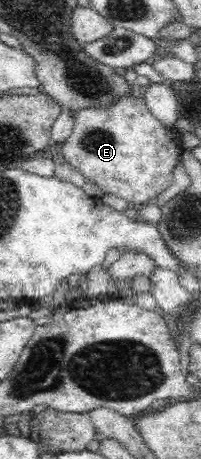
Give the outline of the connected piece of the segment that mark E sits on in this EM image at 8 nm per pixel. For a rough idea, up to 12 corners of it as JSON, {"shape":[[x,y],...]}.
{"shape":[[143,94],[83,109],[62,145],[103,194],[139,207],[173,183],[179,132]]}

